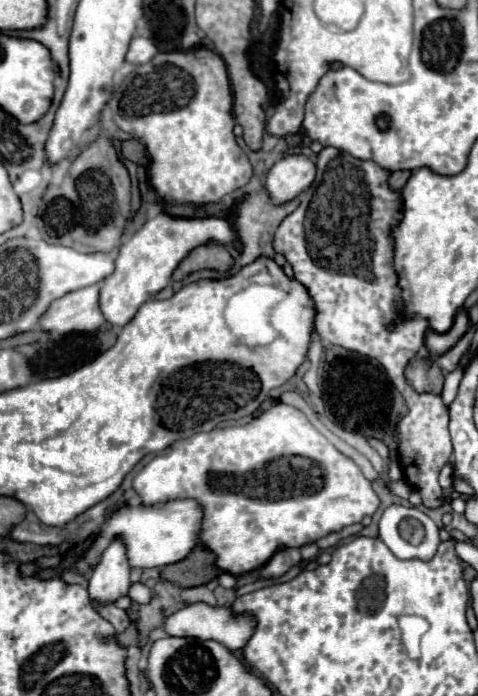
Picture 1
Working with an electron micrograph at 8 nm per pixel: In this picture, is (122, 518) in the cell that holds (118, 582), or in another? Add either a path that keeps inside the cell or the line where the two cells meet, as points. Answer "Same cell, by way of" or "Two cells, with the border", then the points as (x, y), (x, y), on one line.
Two cells, with the border (90, 571), (97, 567), (107, 547), (118, 538), (123, 542), (128, 564), (132, 568)

